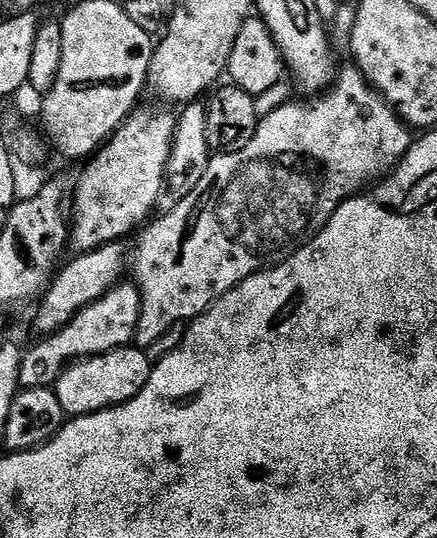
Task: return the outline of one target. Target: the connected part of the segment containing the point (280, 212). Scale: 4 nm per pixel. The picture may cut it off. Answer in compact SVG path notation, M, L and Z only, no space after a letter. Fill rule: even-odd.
M348 64L344 70L342 67L336 73L335 81L331 83L326 92L303 101L307 102L298 102L298 100L286 102L281 108L277 108L277 112L269 112L269 116L260 118L253 140L249 140L249 144L245 144L245 148L241 148L241 152L215 154L201 184L197 184L197 188L193 188L193 192L178 199L174 203L176 206L164 218L156 217L142 231L143 239L140 240L139 247L135 250L135 275L133 275L139 288L139 297L143 300L143 310L139 313L139 330L135 333L134 345L136 347L152 346L161 335L169 332L169 328L190 323L198 318L217 299L224 298L233 287L244 282L249 276L262 274L264 270L270 270L272 266L279 266L285 259L291 258L306 242L310 242L315 235L322 232L324 224L333 216L333 212L337 212L341 203L347 201L348 198L354 198L357 194L364 193L372 184L378 183L380 179L390 174L409 152L413 134L407 123L401 121L398 114L395 113L395 109L367 83L365 76L354 65Z

